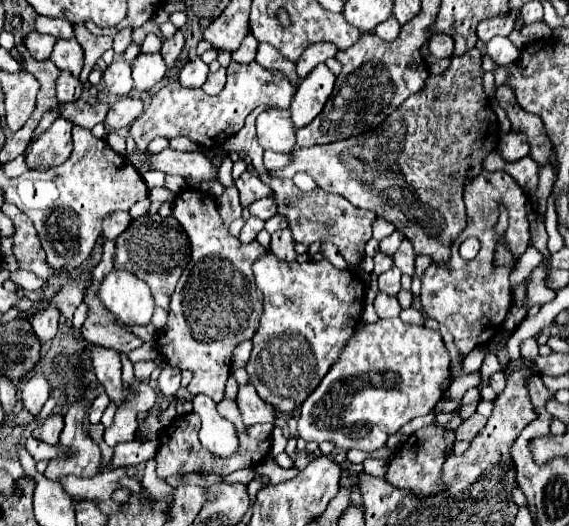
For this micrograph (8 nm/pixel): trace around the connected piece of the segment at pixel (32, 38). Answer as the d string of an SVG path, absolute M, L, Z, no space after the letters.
M33 31L33 33L27 35L27 39L23 43L25 43L25 47L29 49L29 53L35 59L49 59L49 55L51 55L51 51L55 47L55 41L57 39L51 37L51 35L41 35L41 33Z

